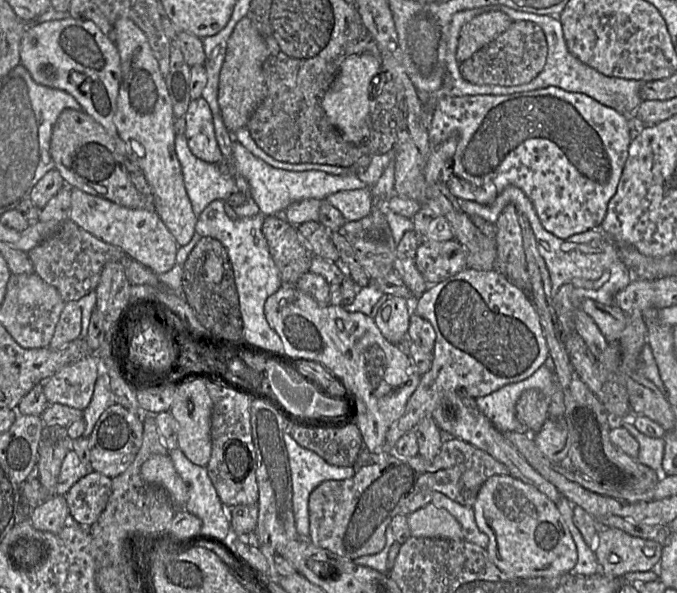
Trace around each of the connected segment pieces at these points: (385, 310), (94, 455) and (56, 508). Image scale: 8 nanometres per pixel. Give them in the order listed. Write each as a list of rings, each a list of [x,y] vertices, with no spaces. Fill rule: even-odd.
[[[391,296],[377,311],[374,321],[383,336],[393,344],[407,340],[410,316],[414,313],[411,300]]]
[[[114,402],[100,416],[88,438],[91,469],[109,478],[122,474],[133,462],[143,439],[142,416]]]
[[[64,495],[52,496],[30,511],[31,525],[40,531],[59,532],[69,519],[69,509]]]

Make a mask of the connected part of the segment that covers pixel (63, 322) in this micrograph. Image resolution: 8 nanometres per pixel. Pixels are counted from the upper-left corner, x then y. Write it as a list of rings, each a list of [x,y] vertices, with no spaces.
[[[77,301],[65,304],[59,321],[55,327],[54,335],[50,341],[49,348],[59,349],[77,340],[82,331],[82,309]]]

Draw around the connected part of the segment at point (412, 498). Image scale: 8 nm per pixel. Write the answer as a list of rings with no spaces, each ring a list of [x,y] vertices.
[[[446,437],[439,453],[431,460],[420,455],[414,457],[383,455],[376,462],[357,467],[353,477],[324,481],[310,493],[309,540],[321,548],[350,560],[379,553],[385,548],[385,532],[396,515],[408,516],[430,504],[434,492],[442,493],[463,506],[472,507],[481,486],[488,478],[495,475],[509,475],[509,470],[485,451],[456,437]]]

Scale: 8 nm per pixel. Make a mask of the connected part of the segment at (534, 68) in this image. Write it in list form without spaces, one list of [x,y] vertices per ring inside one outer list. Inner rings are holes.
[[[515,21],[497,38],[460,63],[462,77],[475,85],[516,86],[530,82],[543,69],[547,43],[542,29],[530,21]]]

